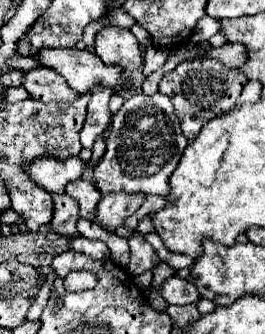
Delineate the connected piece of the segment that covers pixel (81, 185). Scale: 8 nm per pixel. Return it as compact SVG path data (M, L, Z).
M76 179L76 181L72 181L72 183L66 185L66 193L70 197L78 199L82 217L94 217L96 205L102 199L102 195L98 195L98 189L94 187L92 181L88 181L88 179Z

